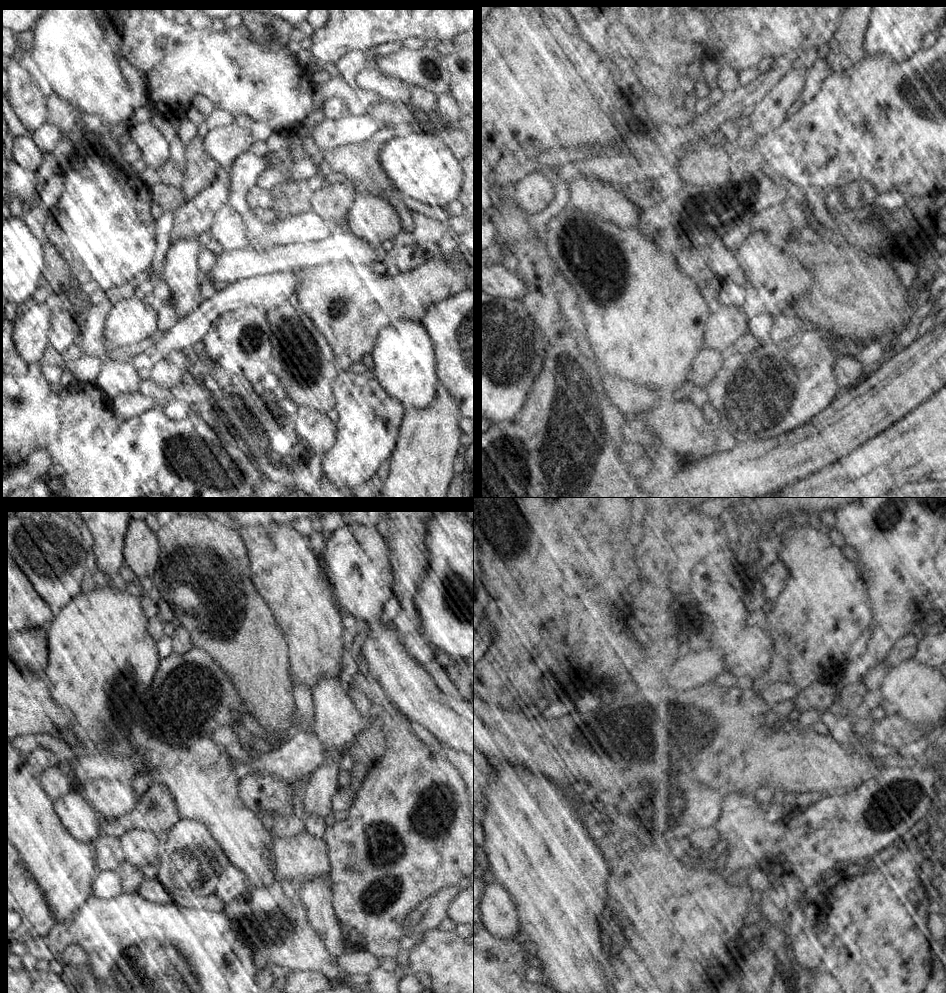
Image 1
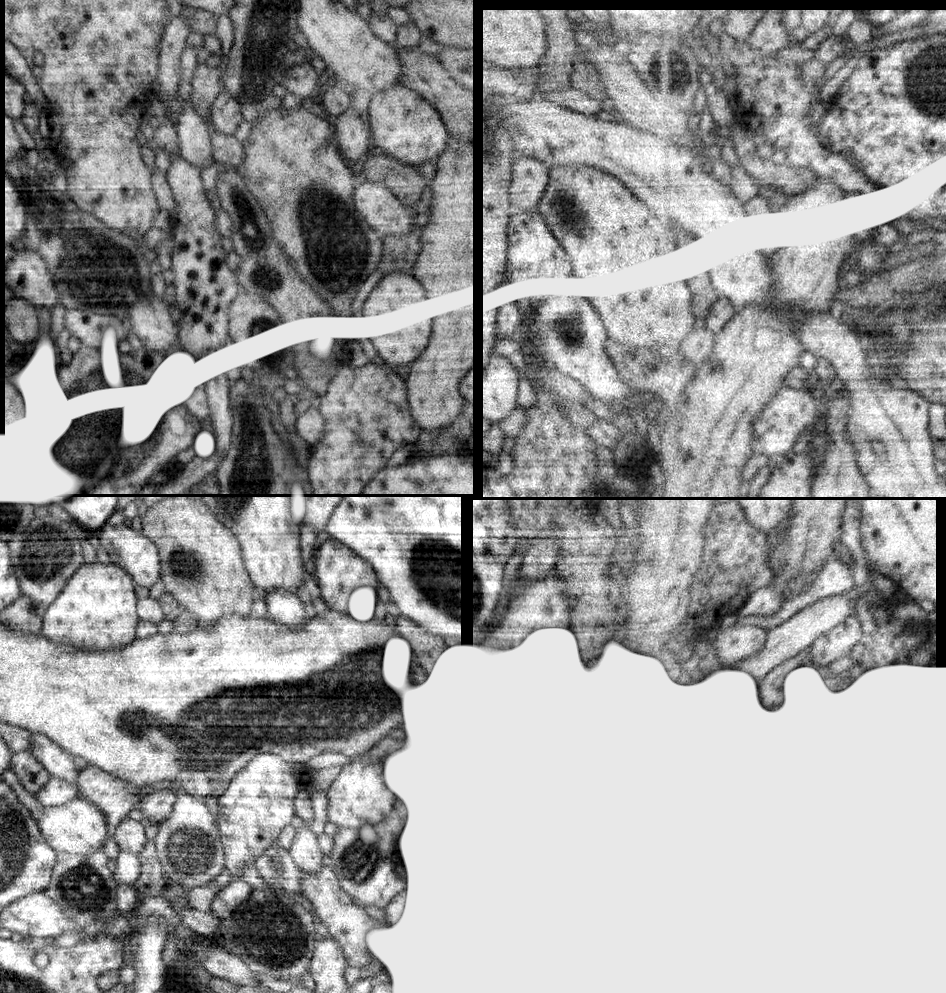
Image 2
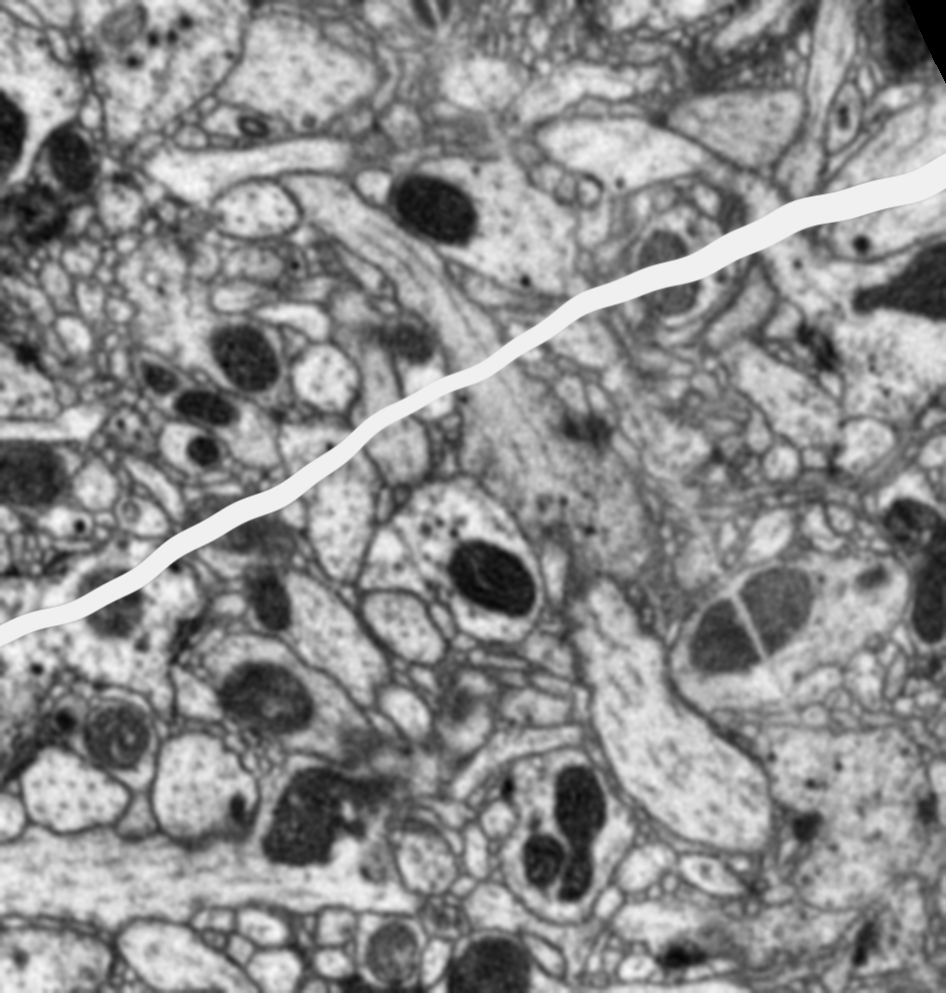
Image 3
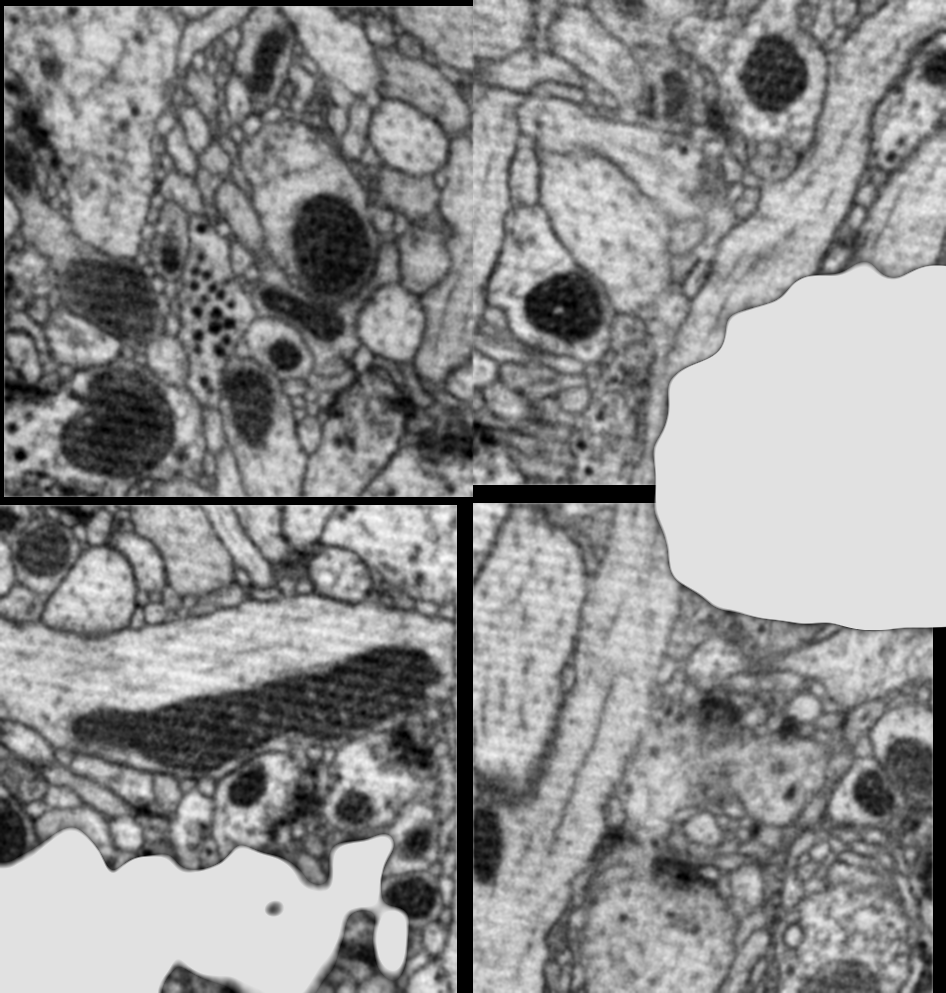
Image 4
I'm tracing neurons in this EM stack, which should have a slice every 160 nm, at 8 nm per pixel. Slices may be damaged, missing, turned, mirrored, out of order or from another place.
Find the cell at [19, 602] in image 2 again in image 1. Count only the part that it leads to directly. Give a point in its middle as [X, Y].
[28, 648]

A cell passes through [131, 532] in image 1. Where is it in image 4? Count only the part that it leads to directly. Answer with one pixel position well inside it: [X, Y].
[147, 566]

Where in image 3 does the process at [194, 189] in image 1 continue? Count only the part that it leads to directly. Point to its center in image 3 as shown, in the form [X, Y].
[58, 284]

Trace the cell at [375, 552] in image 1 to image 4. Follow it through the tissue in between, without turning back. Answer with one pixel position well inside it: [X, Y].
[337, 573]

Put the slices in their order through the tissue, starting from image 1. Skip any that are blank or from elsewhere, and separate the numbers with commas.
1, 3, 2, 4

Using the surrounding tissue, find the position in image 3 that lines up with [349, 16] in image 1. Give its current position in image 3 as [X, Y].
[132, 109]

